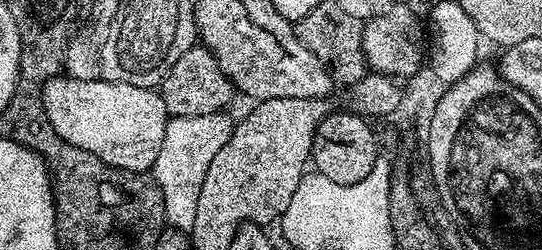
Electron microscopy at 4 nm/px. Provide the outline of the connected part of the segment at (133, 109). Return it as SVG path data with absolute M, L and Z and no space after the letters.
M71 75L55 76L50 81L50 89L51 87L52 94L48 93L43 102L44 112L52 123L52 130L64 141L79 149L90 151L107 165L113 165L115 169L128 169L132 173L142 173L155 166L169 119L161 94L155 88L147 89L107 79L83 81Z

